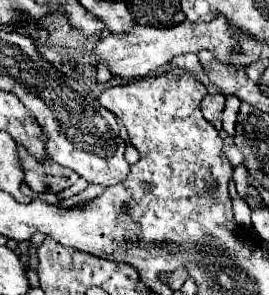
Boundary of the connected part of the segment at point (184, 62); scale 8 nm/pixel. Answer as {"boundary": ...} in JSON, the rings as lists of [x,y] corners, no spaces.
{"boundary":[[[196,54],[178,56],[178,58],[174,58],[174,60],[172,60],[172,64],[174,64],[174,66],[180,66],[180,68],[188,68],[190,72],[198,74],[200,78],[204,76],[204,74],[202,74],[202,68],[200,68],[200,62],[198,62],[198,56],[196,56]]]}

